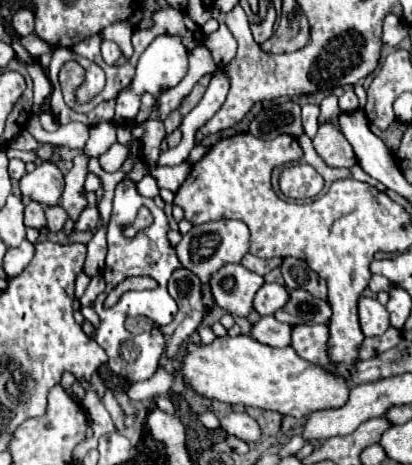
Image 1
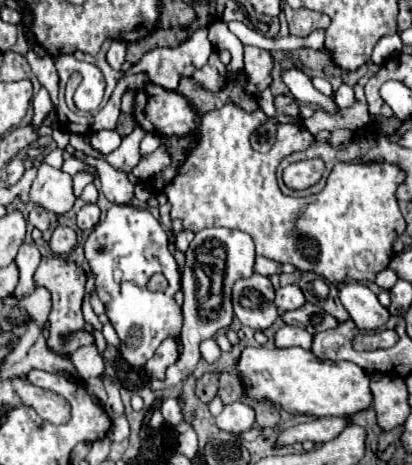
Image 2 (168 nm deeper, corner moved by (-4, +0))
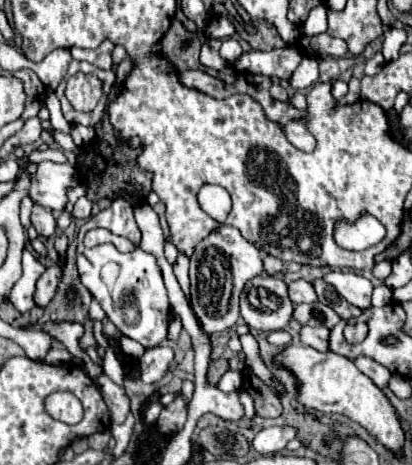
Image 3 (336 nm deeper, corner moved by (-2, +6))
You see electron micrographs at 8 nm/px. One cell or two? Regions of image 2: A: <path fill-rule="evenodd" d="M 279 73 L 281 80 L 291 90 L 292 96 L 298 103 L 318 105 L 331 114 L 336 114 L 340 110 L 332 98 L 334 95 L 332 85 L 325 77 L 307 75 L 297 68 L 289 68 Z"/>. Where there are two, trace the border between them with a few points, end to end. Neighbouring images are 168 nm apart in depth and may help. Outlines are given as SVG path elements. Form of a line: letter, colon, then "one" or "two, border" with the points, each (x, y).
A: two, border (312, 76), (310, 79), (312, 85), (331, 97)

